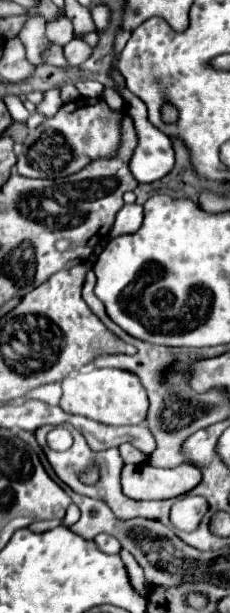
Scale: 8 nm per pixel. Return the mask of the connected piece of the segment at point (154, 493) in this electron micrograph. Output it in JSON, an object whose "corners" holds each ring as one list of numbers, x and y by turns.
{"corners":[[149,462,125,464,121,470,123,494,133,500,167,500,193,490,201,482,197,468,179,466,173,470,151,468]]}

